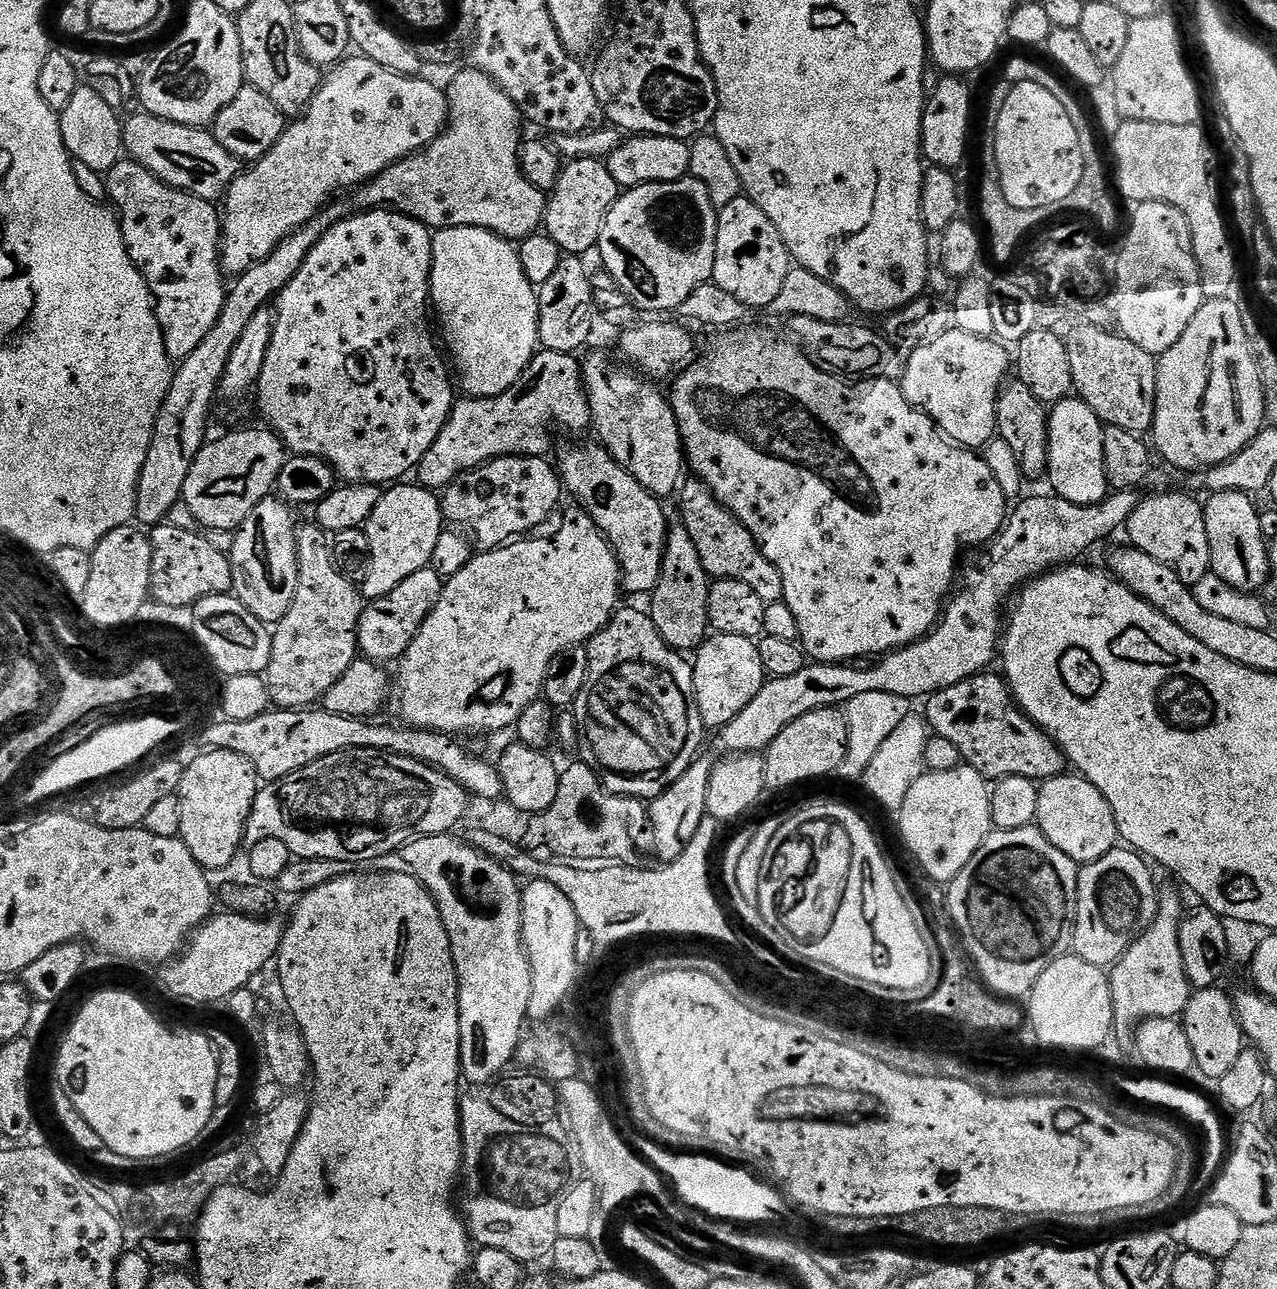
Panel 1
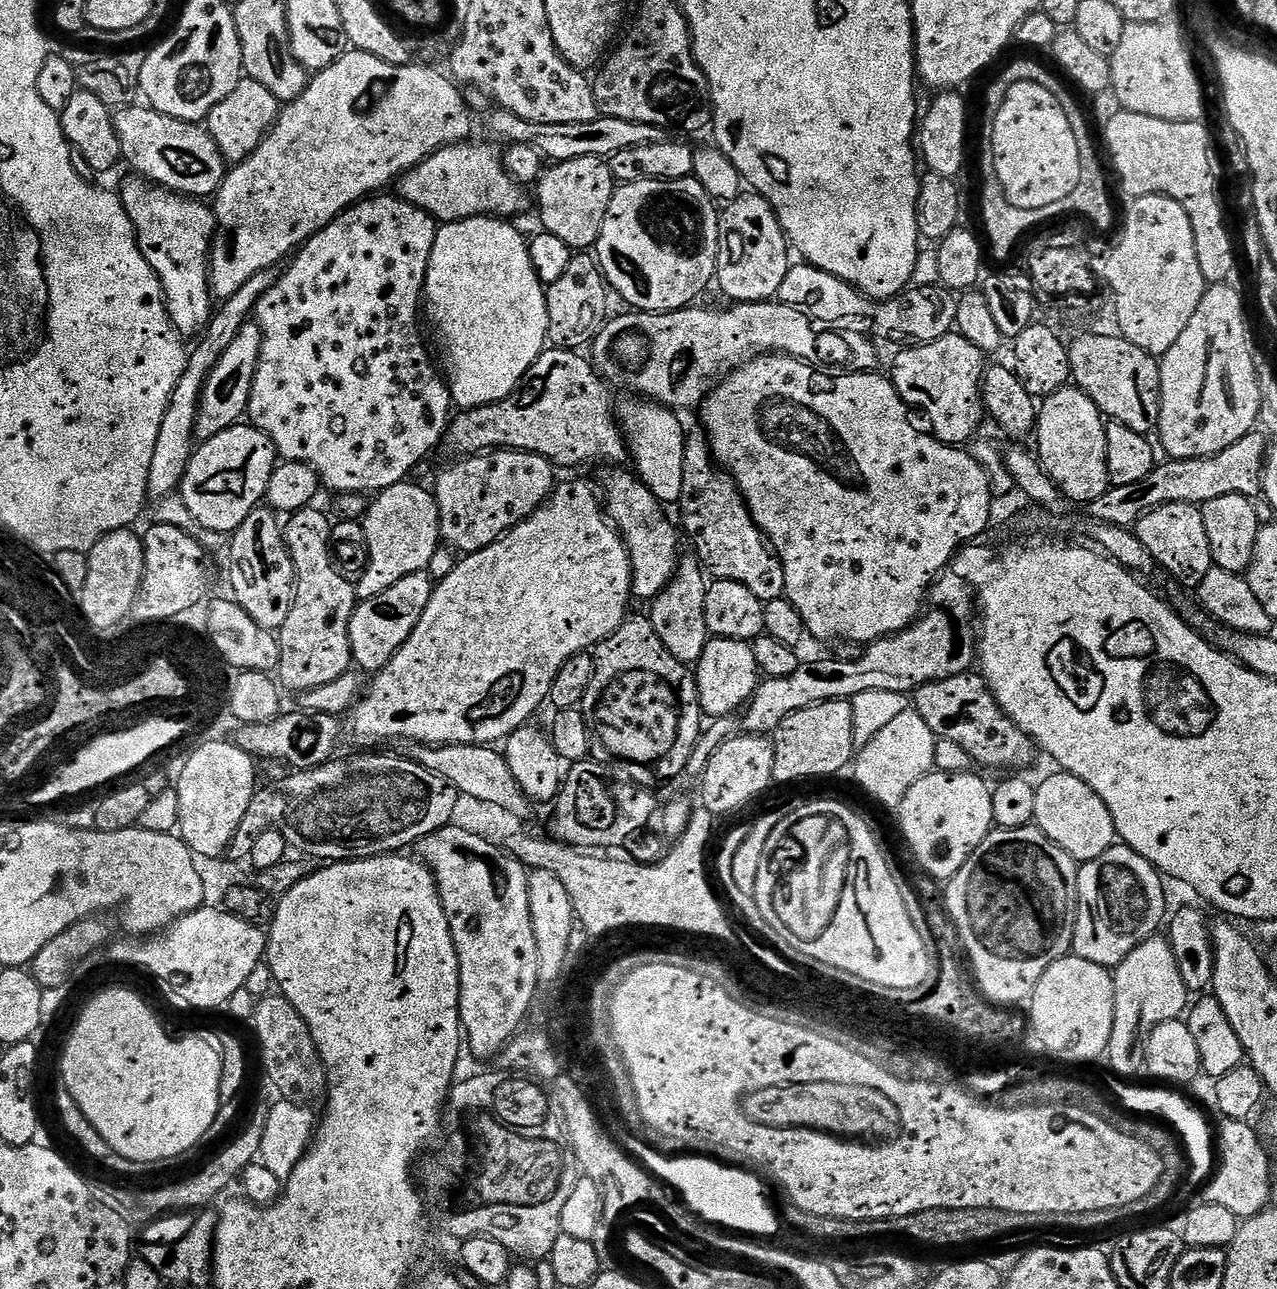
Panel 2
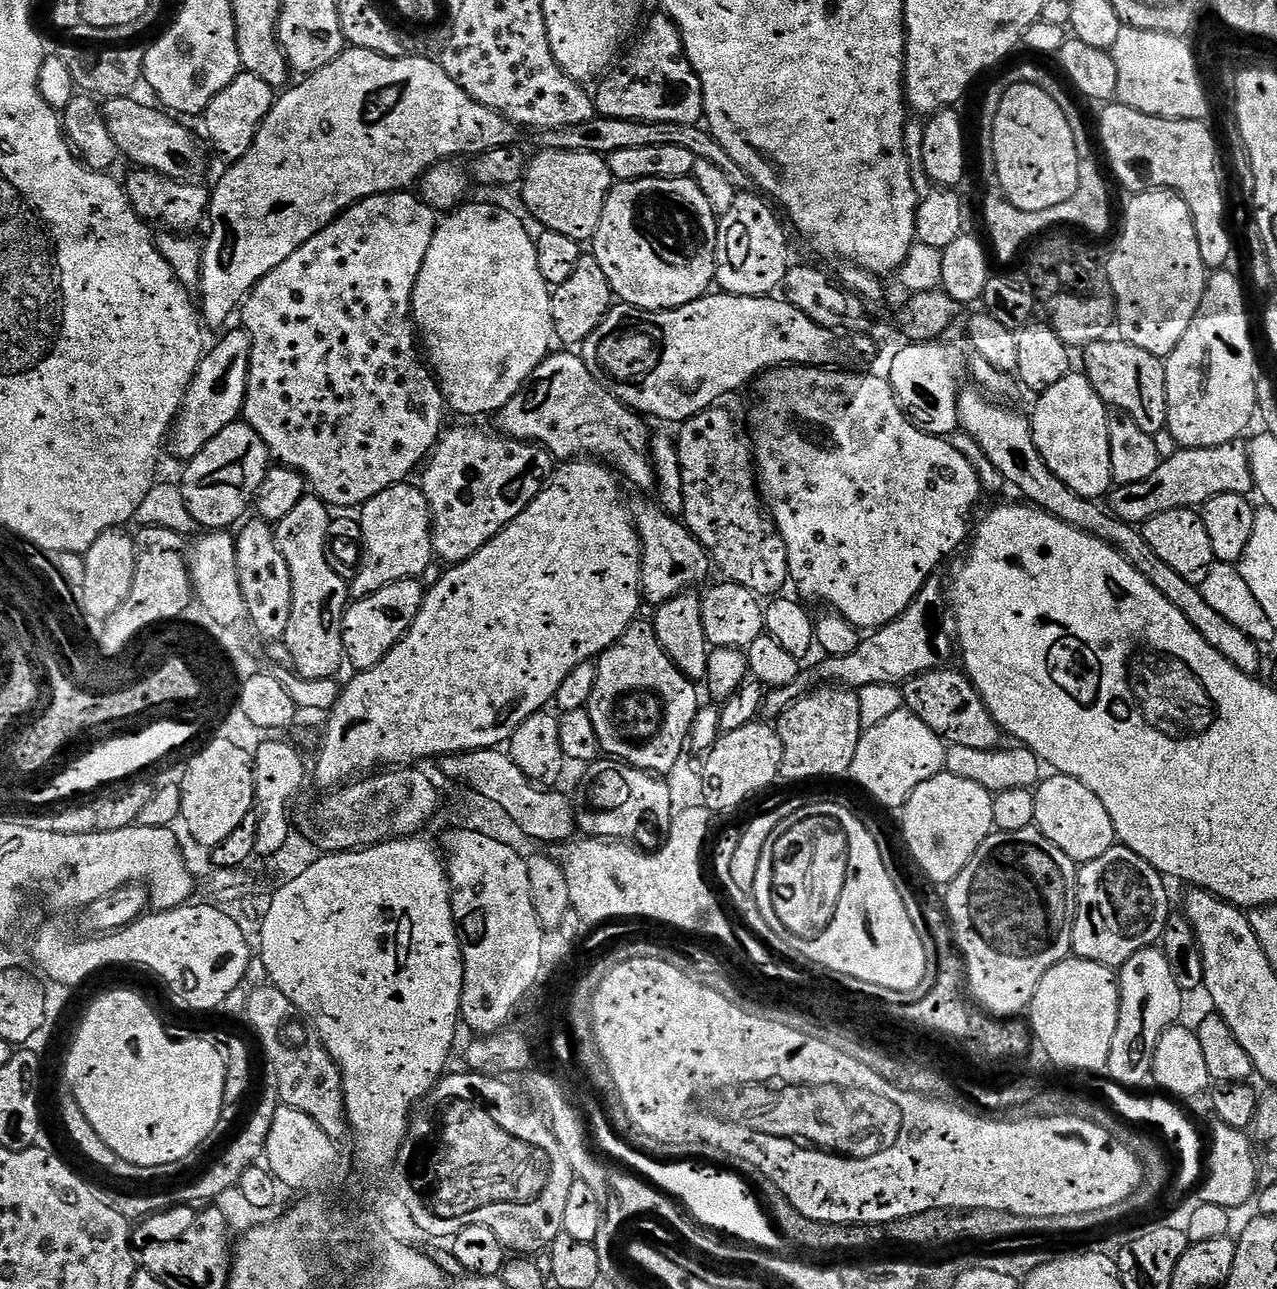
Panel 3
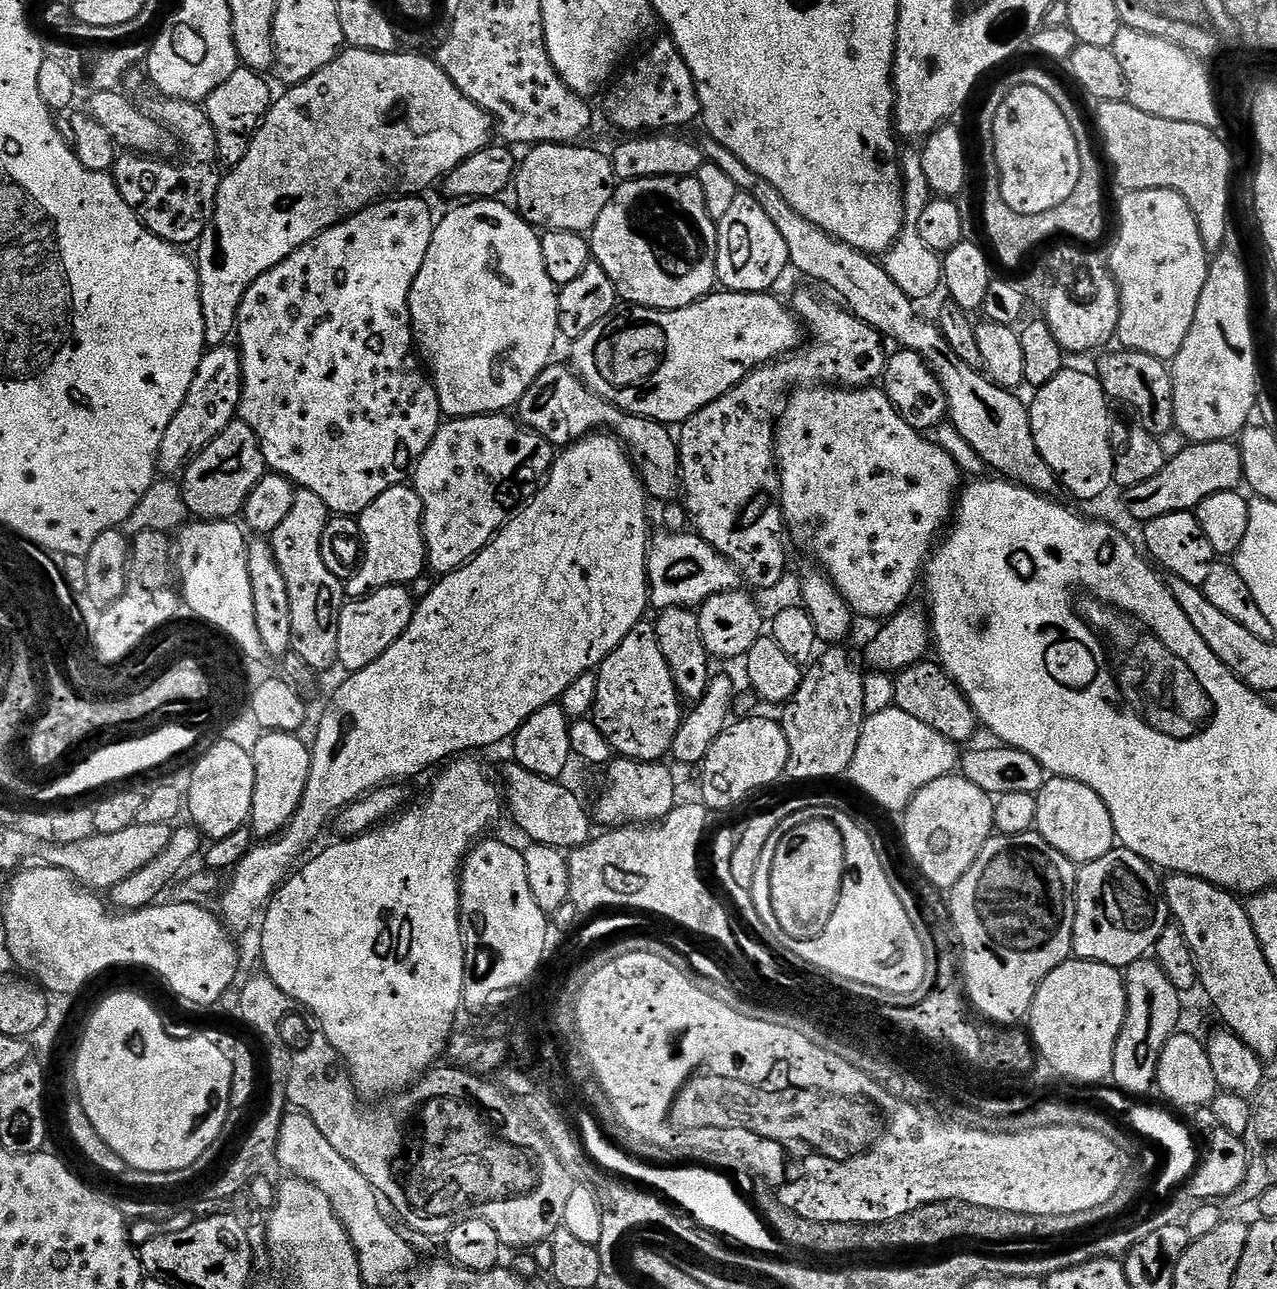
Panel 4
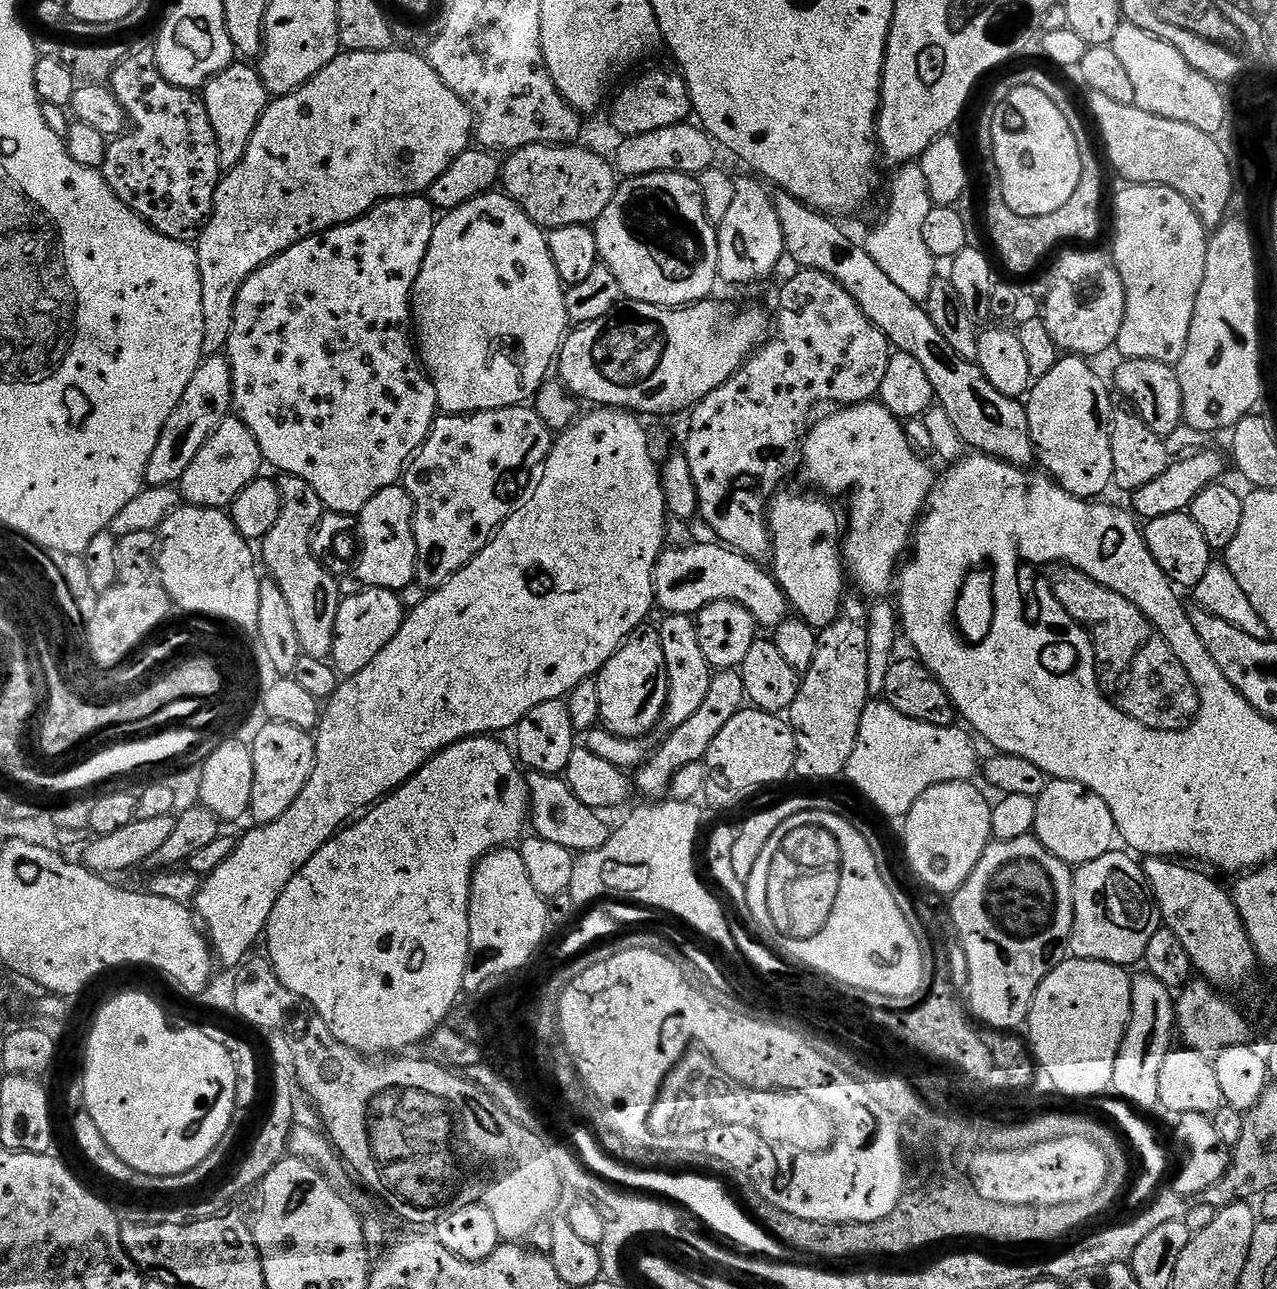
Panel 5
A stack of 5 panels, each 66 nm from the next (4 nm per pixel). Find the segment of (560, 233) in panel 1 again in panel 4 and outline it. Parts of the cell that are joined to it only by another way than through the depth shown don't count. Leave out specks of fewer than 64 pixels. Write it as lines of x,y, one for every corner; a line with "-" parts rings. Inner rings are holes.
575,143
570,144
537,144
529,147
528,152
519,161
514,181
514,193
516,201
514,207
527,224
531,224
537,230
544,232
579,232
591,233
593,226
598,222
602,210
610,202
610,198
616,192
616,171
612,165
611,155
599,152
596,148
576,148

